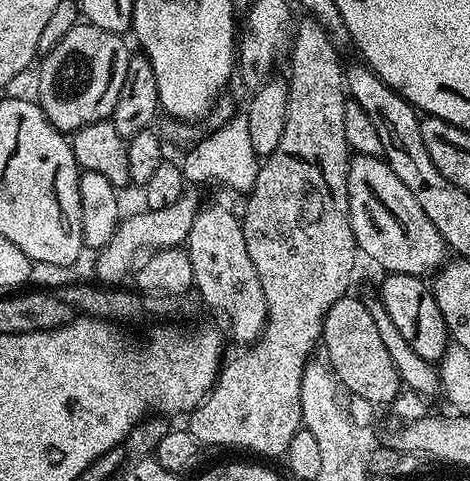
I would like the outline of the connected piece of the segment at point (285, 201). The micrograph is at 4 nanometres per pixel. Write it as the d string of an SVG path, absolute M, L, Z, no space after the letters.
M303 17L303 20L300 21L299 24L296 22L293 27L293 34L289 39L289 47L291 43L291 76L286 76L286 82L288 87L288 108L285 111L285 127L282 130L281 139L279 140L277 147L271 153L271 155L266 156L262 160L261 166L259 168L259 172L257 173L256 184L253 185L250 194L246 196L245 201L247 201L247 208L244 209L243 213L241 211L241 222L244 231L244 239L245 239L245 247L249 253L249 260L252 261L253 265L256 267L257 277L260 278L261 289L264 290L265 295L265 305L267 306L267 324L266 327L263 328L262 334L256 339L253 343L250 344L246 348L247 351L244 355L239 355L235 360L230 363L230 361L224 362L222 364L221 370L219 372L218 379L215 380L215 386L211 388L211 392L207 394L207 396L203 399L203 402L199 404L198 407L195 408L194 411L190 412L189 419L191 419L191 424L189 424L189 430L191 436L195 438L196 441L200 443L204 448L207 447L236 447L239 451L252 451L252 456L255 457L263 457L259 455L279 455L279 457L286 456L287 450L289 449L289 441L293 441L293 433L297 433L301 430L301 424L303 422L303 414L301 413L301 377L303 376L303 368L307 366L309 362L309 356L307 354L310 353L314 347L317 347L317 344L320 342L322 333L323 333L323 322L325 321L325 317L329 313L329 309L337 302L337 300L343 298L344 295L348 294L352 290L351 288L351 274L355 271L355 255L357 256L357 248L355 245L355 238L353 237L353 225L349 221L349 201L347 200L347 165L349 162L349 148L345 139L345 130L344 130L344 114L345 114L345 105L349 100L349 96L345 90L345 67L344 64L339 64L339 55L341 55L340 48L335 46L334 41L329 37L329 33L323 28L320 23L316 19L310 17Z

